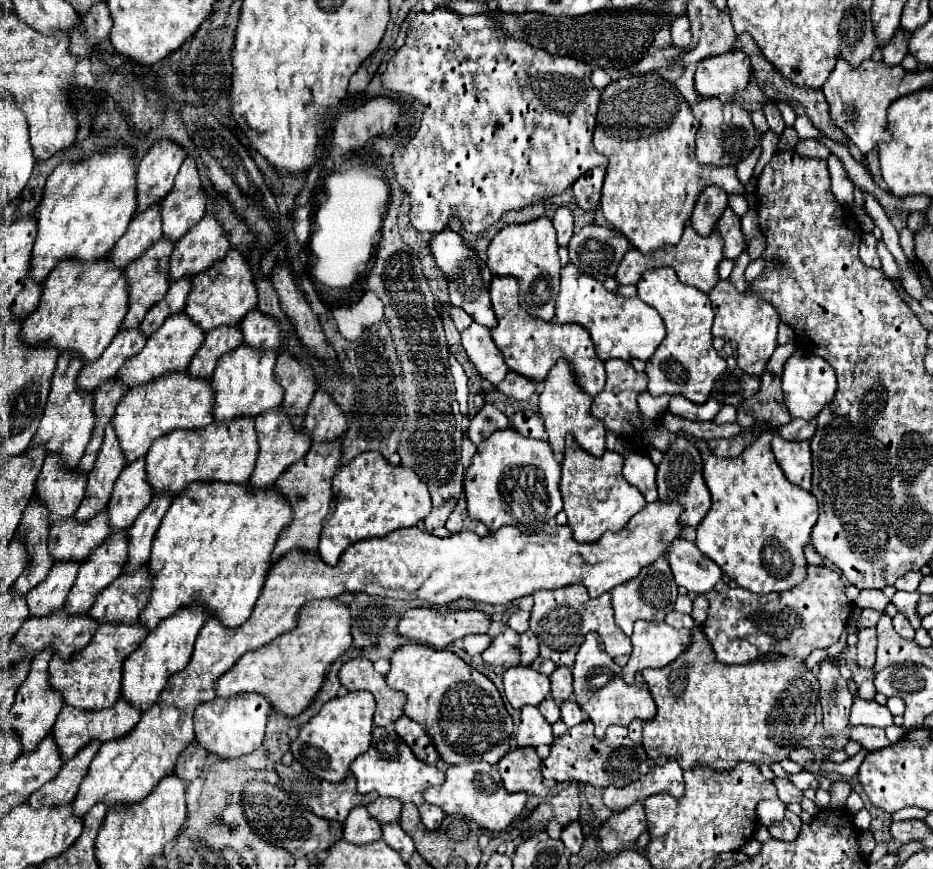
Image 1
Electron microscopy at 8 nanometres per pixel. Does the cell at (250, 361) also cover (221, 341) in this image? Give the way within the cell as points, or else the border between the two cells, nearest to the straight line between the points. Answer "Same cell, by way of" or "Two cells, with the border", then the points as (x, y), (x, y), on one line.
Two cells, with the border (211, 380), (214, 370), (218, 365), (218, 362), (224, 356), (229, 355), (230, 352), (234, 352), (235, 349), (240, 348), (240, 346), (243, 344)

